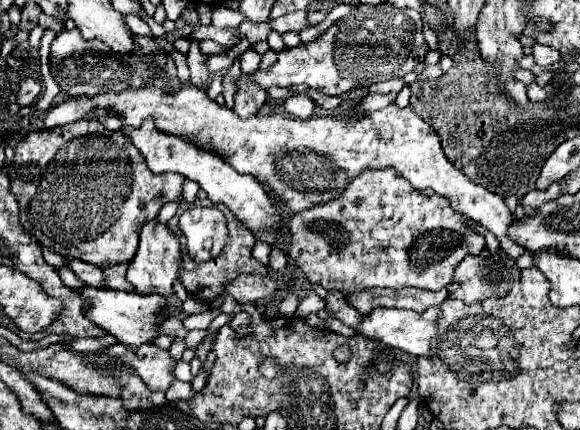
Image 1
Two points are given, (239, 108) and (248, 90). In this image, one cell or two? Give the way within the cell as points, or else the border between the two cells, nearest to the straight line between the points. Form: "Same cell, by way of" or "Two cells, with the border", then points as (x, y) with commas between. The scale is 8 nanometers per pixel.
Same cell, by way of (242, 97)

